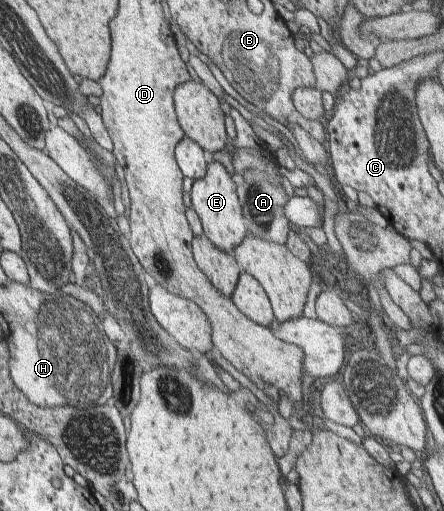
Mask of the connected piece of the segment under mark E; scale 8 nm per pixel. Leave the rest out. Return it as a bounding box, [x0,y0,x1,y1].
[187,161,248,252]

